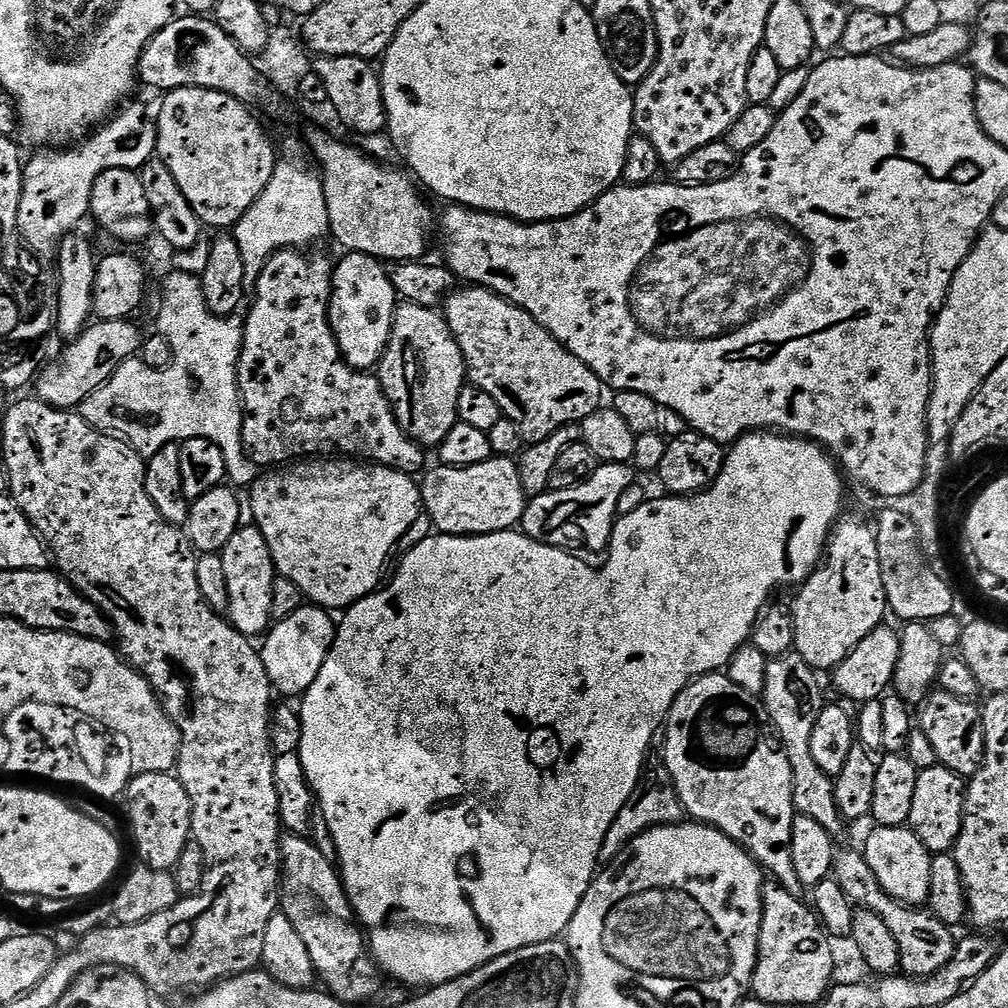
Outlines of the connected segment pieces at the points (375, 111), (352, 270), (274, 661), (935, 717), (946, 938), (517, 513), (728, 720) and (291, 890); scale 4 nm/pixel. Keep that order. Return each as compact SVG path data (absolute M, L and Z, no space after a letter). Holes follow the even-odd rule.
M322 56L315 61L314 71L318 74L318 78L322 78L322 82L326 82L326 94L328 95L328 104L330 108L340 115L340 120L352 132L361 132L364 136L376 136L379 132L383 133L388 127L388 115L386 114L386 106L384 105L384 91L380 85L380 72L377 69L372 69L373 65L367 60L358 58L357 56Z
M348 252L335 261L332 270L332 297L328 303L328 321L341 354L350 367L360 372L375 369L384 356L392 323L398 307L398 297L388 277L387 267L375 256Z
M305 606L290 614L290 618L277 620L269 627L262 640L260 657L279 695L281 692L284 696L303 697L314 678L318 678L318 670L322 670L322 662L326 662L326 654L336 637L337 621L328 616L331 615L319 606Z
M936 690L929 695L919 712L919 723L934 746L937 761L960 776L972 777L984 761L984 717L981 709L973 701Z
M837 851L834 879L840 883L842 890L846 890L846 894L852 899L856 908L866 908L878 914L878 918L882 918L882 922L890 926L890 934L894 934L894 942L898 942L899 971L903 975L913 978L933 976L934 973L942 971L947 966L950 958L954 958L957 937L953 929L947 924L938 922L938 918L923 907L903 904L890 894L886 894L878 878L874 878L874 870L870 870L863 851Z
M493 456L491 460L482 462L478 466L465 468L436 466L433 472L425 471L420 484L420 499L423 511L432 520L433 529L446 536L485 536L491 532L515 529L524 516L526 503L517 461L502 456Z
M709 672L707 676L699 676L687 684L682 694L678 694L668 711L662 740L663 736L662 764L668 770L670 783L676 787L685 813L693 821L722 830L722 834L741 844L775 883L782 885L790 894L803 897L806 889L802 882L798 882L794 858L790 858L792 823L798 814L792 801L790 758L786 758L784 743L776 733L761 697L746 694L746 690L742 690L742 686L734 686L726 674ZM715 784L724 788L712 788Z
M285 835L280 842L280 862L282 865L282 883L280 885L280 908L286 918L298 930L302 942L306 942L306 951L310 953L310 962L314 962L319 983L346 1006L372 1002L382 985L382 969L370 955L366 936L358 927L358 921L344 893L344 881L340 878L337 865L312 844L308 836Z

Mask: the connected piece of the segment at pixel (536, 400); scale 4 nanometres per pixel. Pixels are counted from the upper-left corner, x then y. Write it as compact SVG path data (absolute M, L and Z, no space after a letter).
M479 286L461 287L444 301L442 315L462 350L467 379L493 396L503 419L514 422L520 436L528 444L542 442L568 424L579 424L594 414L594 410L602 407L603 400L600 399L606 395L606 389L600 379L581 360L574 358L570 350L561 346L545 328L538 326L538 322L534 322L526 310L511 304L498 293Z

